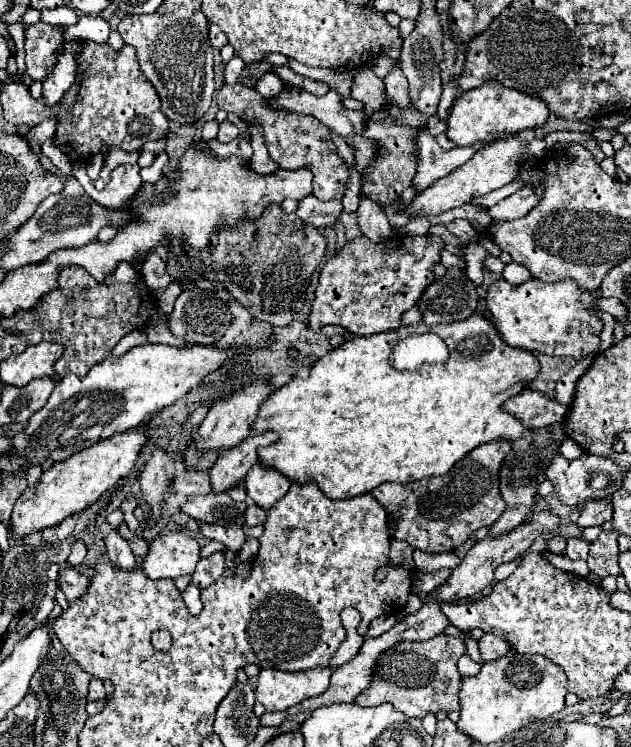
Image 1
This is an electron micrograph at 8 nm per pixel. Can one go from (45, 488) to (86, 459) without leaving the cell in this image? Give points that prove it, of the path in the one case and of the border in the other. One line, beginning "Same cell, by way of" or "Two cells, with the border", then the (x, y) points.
Same cell, by way of (56, 491), (76, 460)

